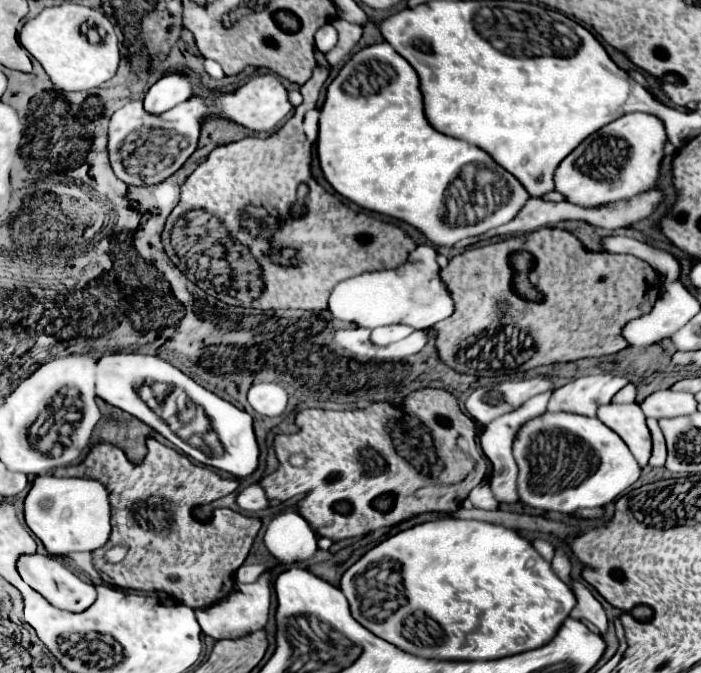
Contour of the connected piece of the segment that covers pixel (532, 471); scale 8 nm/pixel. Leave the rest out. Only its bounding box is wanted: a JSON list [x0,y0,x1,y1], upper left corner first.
[512,412,640,514]

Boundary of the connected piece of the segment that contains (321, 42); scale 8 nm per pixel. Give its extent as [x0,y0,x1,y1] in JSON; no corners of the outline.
[316,24,338,54]

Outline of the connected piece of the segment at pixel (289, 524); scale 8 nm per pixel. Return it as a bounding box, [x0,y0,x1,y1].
[264,512,316,566]

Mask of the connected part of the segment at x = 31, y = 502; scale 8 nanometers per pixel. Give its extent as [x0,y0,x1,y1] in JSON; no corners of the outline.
[24,476,110,556]

